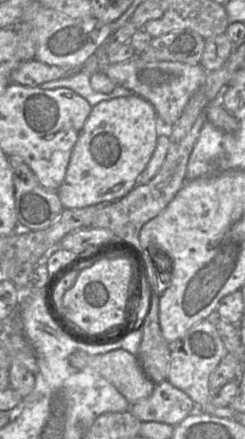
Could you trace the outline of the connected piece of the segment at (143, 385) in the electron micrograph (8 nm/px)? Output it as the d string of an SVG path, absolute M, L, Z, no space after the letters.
M122 349L96 356L76 351L69 356L68 361L78 370L91 368L99 373L130 405L149 397L156 385L143 371L139 358Z

